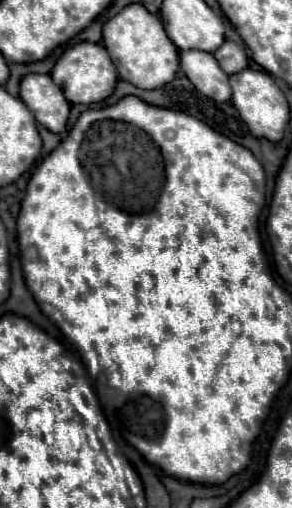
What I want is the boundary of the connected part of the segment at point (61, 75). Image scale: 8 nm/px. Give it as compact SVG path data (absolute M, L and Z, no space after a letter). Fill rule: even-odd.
M82 41L78 45L66 49L60 55L60 59L56 61L56 65L54 65L50 75L56 81L56 85L62 87L64 97L70 103L84 103L84 105L98 103L102 99L110 97L112 91L114 91L114 85L118 81L116 67L110 61L108 51L104 49L104 45L102 43L88 43L88 41Z

